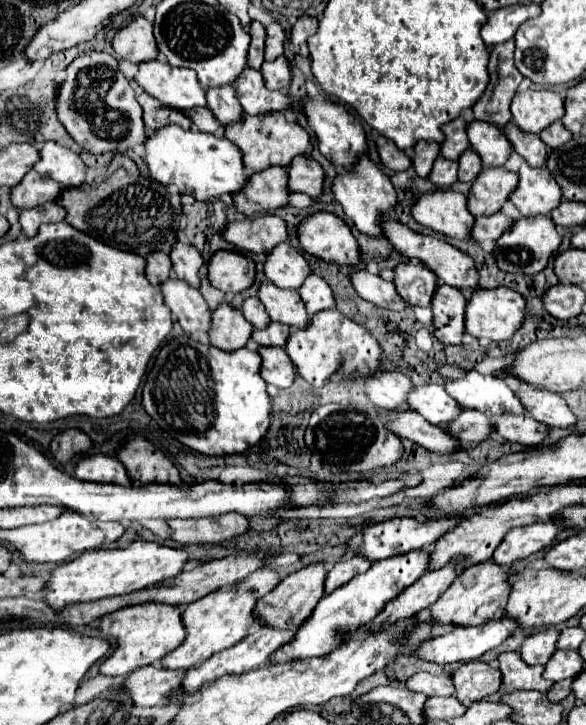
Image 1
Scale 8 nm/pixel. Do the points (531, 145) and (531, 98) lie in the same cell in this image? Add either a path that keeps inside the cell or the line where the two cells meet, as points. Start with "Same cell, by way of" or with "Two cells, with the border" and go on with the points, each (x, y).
Two cells, with the border (511, 122), (514, 122), (515, 126), (519, 127), (519, 130), (527, 131), (527, 134), (539, 134)

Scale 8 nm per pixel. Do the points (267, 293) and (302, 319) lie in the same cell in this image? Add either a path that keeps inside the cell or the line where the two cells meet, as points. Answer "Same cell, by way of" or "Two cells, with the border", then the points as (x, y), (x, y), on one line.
Same cell, by way of (280, 297), (292, 316)

